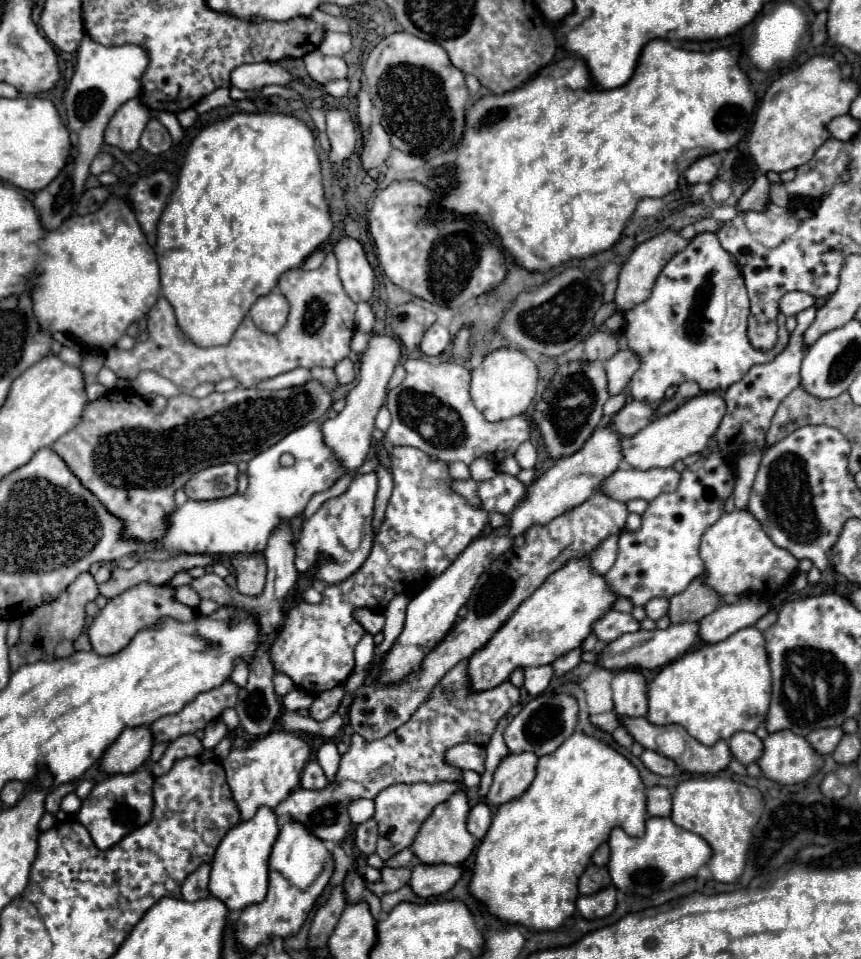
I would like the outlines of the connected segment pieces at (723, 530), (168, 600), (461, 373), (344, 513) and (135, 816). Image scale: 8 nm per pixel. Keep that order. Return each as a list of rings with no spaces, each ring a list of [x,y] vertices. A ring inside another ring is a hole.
[[[748,509],[722,513],[722,517],[702,535],[700,557],[706,565],[706,583],[722,597],[722,603],[736,603],[744,591],[770,597],[784,589],[798,571],[798,561],[786,549],[772,543]]]
[[[140,583],[140,585],[124,591],[122,595],[116,595],[116,597],[108,599],[106,607],[100,611],[98,617],[94,617],[94,621],[88,629],[92,649],[98,655],[114,655],[114,653],[122,651],[140,629],[154,627],[162,617],[172,617],[172,619],[178,619],[178,621],[194,619],[196,611],[190,609],[188,605],[176,601],[174,593],[176,593],[176,589],[172,585]]]
[[[406,359],[404,369],[406,369],[406,379],[396,389],[390,389],[386,397],[386,407],[392,413],[392,425],[386,431],[388,445],[410,445],[428,455],[436,455],[440,461],[446,461],[446,463],[464,461],[466,465],[470,465],[474,459],[482,455],[498,463],[506,455],[514,455],[518,445],[530,439],[530,423],[522,415],[504,419],[500,423],[490,423],[484,419],[484,415],[474,407],[470,397],[470,371],[460,363],[434,365],[424,359]]]
[[[376,471],[356,475],[342,495],[324,501],[322,507],[312,517],[304,519],[300,537],[296,541],[296,569],[300,573],[306,573],[316,563],[316,557],[320,551],[328,553],[334,559],[324,561],[320,565],[316,579],[330,585],[342,583],[364,563],[364,559],[368,557],[368,551],[372,549],[372,539],[374,539],[374,531],[370,523],[374,513],[376,491],[378,491]]]
[[[140,769],[136,773],[130,773],[130,775],[112,775],[92,789],[92,793],[82,801],[82,807],[76,813],[76,817],[88,829],[96,847],[108,849],[108,847],[116,845],[126,833],[138,829],[138,827],[142,827],[144,823],[150,821],[152,805],[154,805],[152,793],[150,791],[142,793],[142,791],[136,789],[136,785],[138,783],[152,785],[152,781],[154,781],[152,773]]]

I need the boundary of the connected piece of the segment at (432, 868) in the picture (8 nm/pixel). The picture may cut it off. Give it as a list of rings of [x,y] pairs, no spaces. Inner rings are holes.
[[[416,863],[412,871],[410,887],[418,897],[424,897],[424,899],[444,895],[454,887],[454,883],[462,877],[462,873],[464,873],[462,865]]]

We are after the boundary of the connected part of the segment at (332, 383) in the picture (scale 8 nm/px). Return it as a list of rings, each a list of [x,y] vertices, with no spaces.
[[[312,367],[310,369],[310,375],[314,379],[318,379],[320,383],[324,383],[328,389],[334,389],[338,385],[336,375],[334,375],[334,369],[328,369],[328,367]]]

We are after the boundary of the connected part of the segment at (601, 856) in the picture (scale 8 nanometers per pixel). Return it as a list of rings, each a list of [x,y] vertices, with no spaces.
[[[602,843],[602,845],[594,851],[594,855],[592,855],[592,863],[598,865],[598,867],[604,867],[604,865],[608,863],[608,859],[610,859],[610,847],[608,847],[608,843]]]

